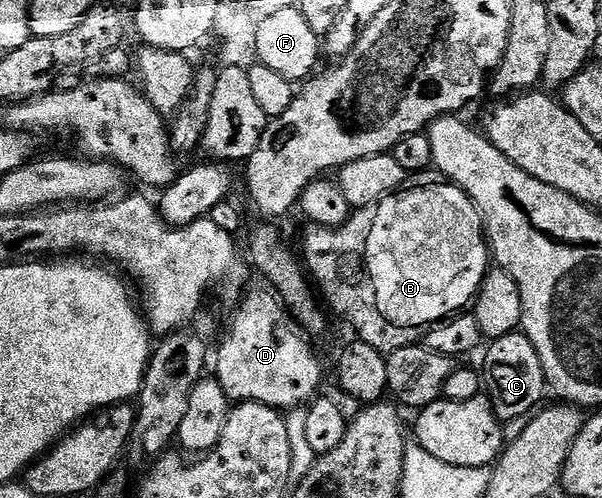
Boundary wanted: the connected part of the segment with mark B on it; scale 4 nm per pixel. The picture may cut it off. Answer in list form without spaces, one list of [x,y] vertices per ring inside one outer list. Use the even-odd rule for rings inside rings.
[[[442,184],[443,186],[423,186],[420,190],[404,189],[383,199],[378,206],[374,207],[375,219],[373,220],[373,232],[369,232],[369,244],[367,245],[367,274],[371,277],[371,283],[377,296],[377,308],[381,316],[389,325],[400,332],[412,332],[419,330],[422,326],[434,327],[452,316],[458,315],[462,306],[470,307],[473,299],[479,292],[479,286],[489,273],[489,243],[485,237],[483,223],[479,212],[470,198],[459,189],[458,186]]]

